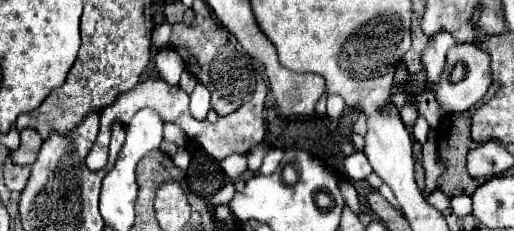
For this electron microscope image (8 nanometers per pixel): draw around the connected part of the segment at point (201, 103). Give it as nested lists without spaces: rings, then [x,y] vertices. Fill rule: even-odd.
[[[196,85],[196,89],[190,95],[190,113],[202,121],[206,119],[208,111],[210,111],[210,93],[202,85]]]

